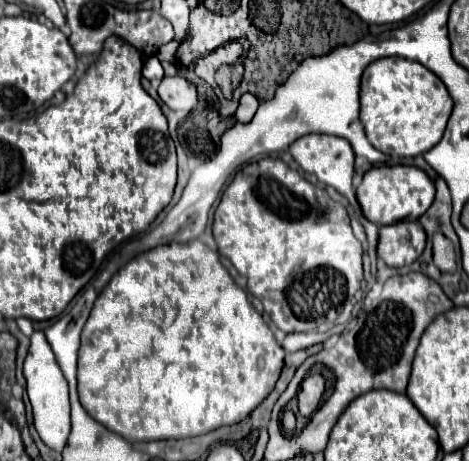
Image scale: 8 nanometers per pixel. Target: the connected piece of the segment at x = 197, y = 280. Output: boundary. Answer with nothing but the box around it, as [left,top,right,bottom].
[77,240,285,442]

